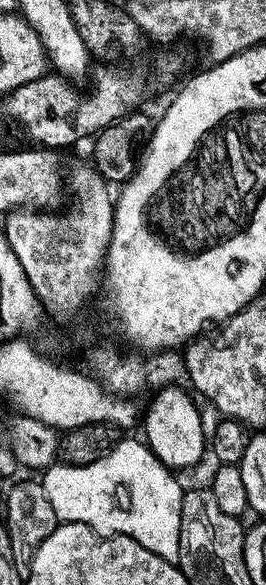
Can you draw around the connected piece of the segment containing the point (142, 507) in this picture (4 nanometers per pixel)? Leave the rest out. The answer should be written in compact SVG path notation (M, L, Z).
M120 437L114 448L93 464L84 466L56 464L47 467L41 474L45 496L49 496L49 504L53 504L53 512L60 523L85 524L89 528L93 528L97 534L104 536L124 534L137 540L137 544L149 548L149 552L161 556L166 562L178 563L181 504L185 486L175 479L178 477L168 467L157 460L154 452L147 447L146 441L136 438Z

